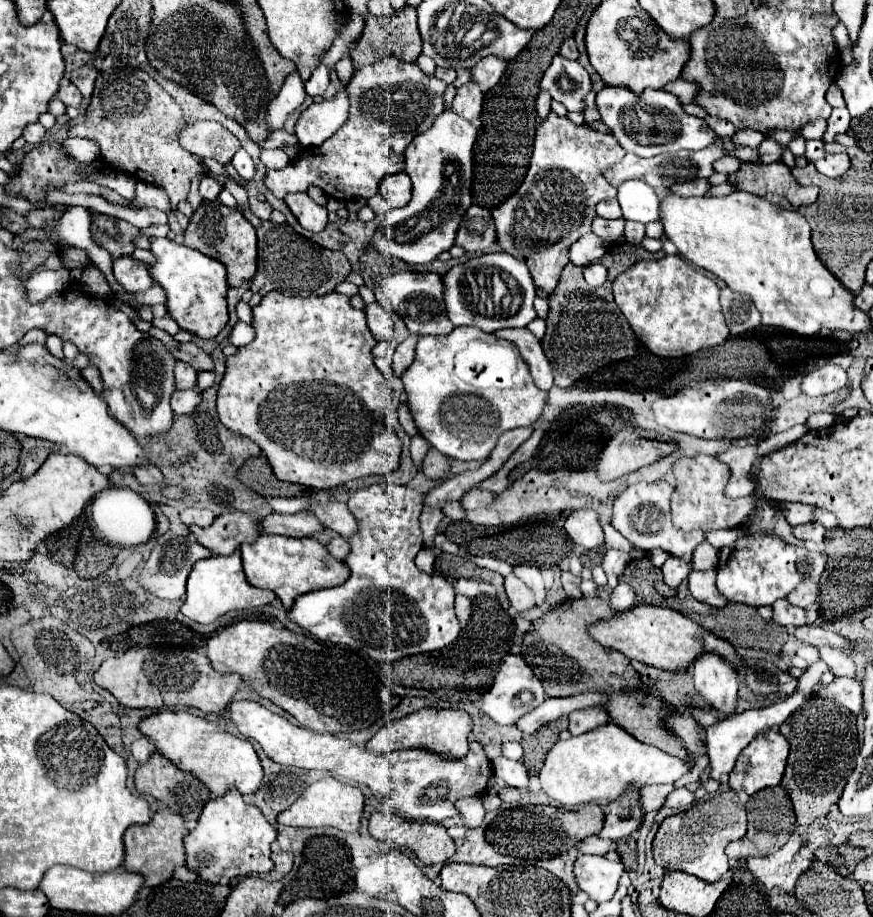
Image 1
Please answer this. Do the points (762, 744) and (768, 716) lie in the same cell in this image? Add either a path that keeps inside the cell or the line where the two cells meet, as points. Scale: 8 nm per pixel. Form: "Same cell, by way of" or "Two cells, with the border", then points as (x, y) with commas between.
Two cells, with the border (726, 781), (731, 771), (733, 771), (741, 751), (759, 733), (767, 729), (778, 728)

